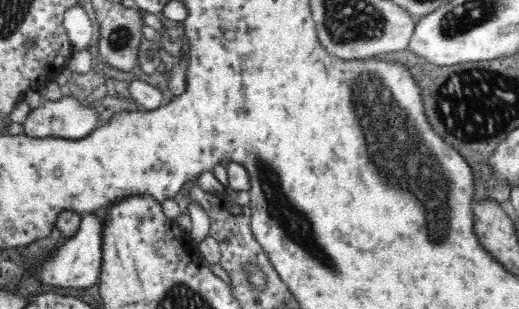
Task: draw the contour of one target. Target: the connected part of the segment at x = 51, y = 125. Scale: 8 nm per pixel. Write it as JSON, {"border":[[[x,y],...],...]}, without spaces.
{"border":[[[67,95],[56,101],[43,101],[40,107],[30,110],[20,126],[29,137],[76,140],[89,136],[97,120],[99,117],[90,104],[81,105],[81,101]]]}

